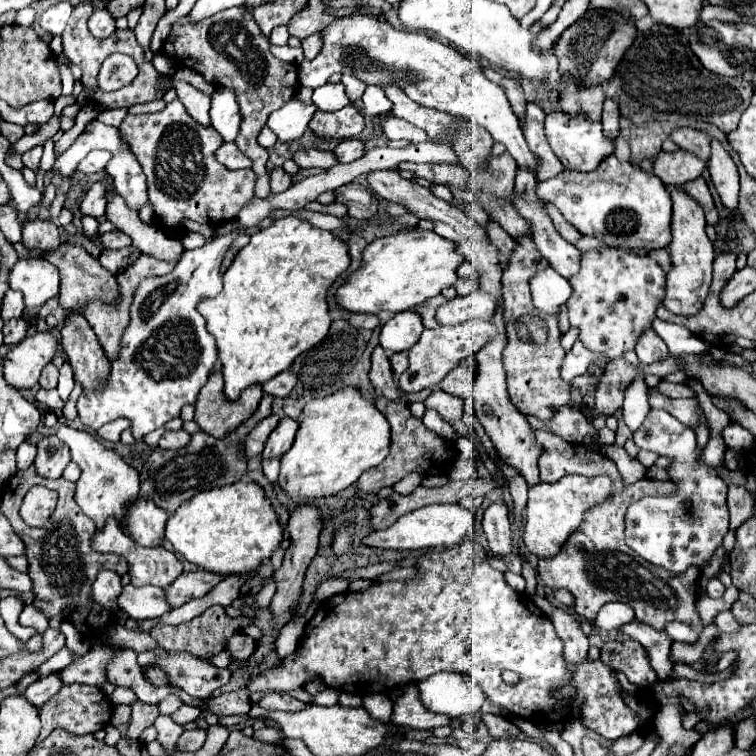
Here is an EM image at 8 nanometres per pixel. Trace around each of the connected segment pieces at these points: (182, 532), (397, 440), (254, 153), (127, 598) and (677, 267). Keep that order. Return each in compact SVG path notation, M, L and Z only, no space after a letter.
M240 480L230 486L204 490L200 494L196 494L194 498L190 498L188 502L184 502L166 522L166 540L172 544L172 548L178 554L182 554L194 566L208 570L208 572L228 576L228 574L254 570L262 562L266 562L282 540L282 528L276 520L274 508L270 506L268 498L264 496L264 490L256 482Z
M374 398L372 400L374 406L386 416L390 430L392 430L392 444L390 444L390 454L384 458L384 462L380 466L376 466L374 470L366 470L366 474L362 474L362 478L358 478L358 488L368 492L368 494L376 494L380 488L392 486L398 480L402 480L406 474L410 472L420 472L420 474L432 474L432 476L440 476L440 474L448 474L450 468L456 462L456 446L454 442L434 434L432 430L428 430L420 418L414 418L410 414L410 408L406 402L390 402L388 398Z
M226 8L198 22L180 18L172 24L166 42L162 44L162 54L174 64L182 64L204 76L206 82L214 86L230 86L238 94L242 124L236 138L238 148L254 162L252 170L258 174L256 194L266 198L270 194L270 180L266 174L268 152L256 142L258 132L266 124L270 112L278 110L288 102L298 88L298 66L292 62L282 62L272 56L270 40L262 36L250 12L244 8Z
M132 584L124 586L124 592L118 598L118 606L134 620L158 618L172 610L172 606L166 602L166 594L162 588L156 586L134 588Z
M672 188L672 202L674 202L674 214L672 214L672 242L668 246L672 268L666 276L668 290L664 298L664 306L678 316L690 316L702 310L704 300L708 296L710 280L712 280L712 264L714 264L714 248L712 242L706 236L706 220L704 210L694 202L686 192Z

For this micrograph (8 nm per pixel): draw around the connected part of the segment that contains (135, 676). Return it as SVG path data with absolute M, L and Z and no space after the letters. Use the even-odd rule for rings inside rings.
M114 648L114 656L106 664L106 680L114 686L134 690L138 700L158 704L170 694L170 686L154 686L136 662L136 652L130 648Z

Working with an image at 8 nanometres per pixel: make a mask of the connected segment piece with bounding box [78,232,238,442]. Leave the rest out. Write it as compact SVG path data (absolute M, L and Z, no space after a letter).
M230 232L226 236L216 236L216 238L208 240L202 248L184 250L180 262L176 264L176 268L170 274L146 278L138 284L134 302L130 306L130 324L124 330L120 354L110 364L108 378L98 386L98 390L90 390L90 392L84 390L78 398L78 406L80 406L78 414L80 414L80 420L84 422L84 426L98 430L106 422L112 422L116 418L128 418L132 422L134 438L140 442L144 434L148 434L156 428L162 428L172 418L178 418L184 404L195 404L201 388L206 384L212 368L216 366L216 360L218 360L214 338L208 334L206 320L200 316L196 306L202 296L216 296L222 290L220 264L236 236L238 236L238 232Z

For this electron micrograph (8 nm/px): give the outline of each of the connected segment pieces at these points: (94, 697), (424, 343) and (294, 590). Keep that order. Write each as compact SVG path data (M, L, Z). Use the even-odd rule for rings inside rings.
M70 684L70 686L62 686L62 690L54 698L50 698L50 702L40 706L38 712L40 712L40 720L42 720L42 732L40 732L38 742L42 742L54 728L64 728L78 736L98 732L110 724L114 706L112 706L110 698L98 686Z
M470 320L458 326L438 326L434 330L424 330L418 344L408 350L410 366L398 378L400 390L420 392L426 388L434 388L454 366L458 366L458 362L466 360L470 354L476 354L494 334L496 334L494 324L484 320Z
M302 506L300 510L294 510L290 514L290 522L288 522L288 530L290 530L290 538L292 538L292 546L286 550L284 562L280 566L280 570L274 572L274 580L276 580L276 594L270 602L270 610L274 616L274 626L282 628L292 614L298 608L298 598L302 594L302 580L304 580L304 572L310 564L310 560L314 558L316 550L318 550L318 534L322 530L322 518L316 512L314 506Z

